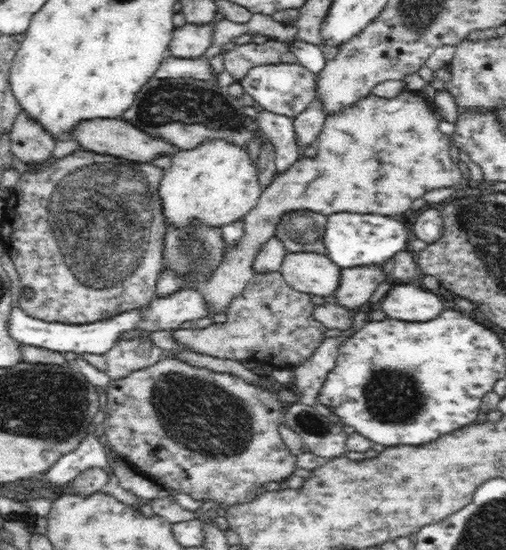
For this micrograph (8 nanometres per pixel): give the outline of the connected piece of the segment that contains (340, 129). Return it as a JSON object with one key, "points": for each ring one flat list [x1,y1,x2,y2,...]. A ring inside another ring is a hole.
{"points":[[404,89,398,95,393,98,380,98,375,95,368,95,367,97,360,98,355,105,348,106,343,112,336,113,335,116,327,116,324,120,321,132,315,144,317,145,317,153,313,157,306,157,304,155,299,156,300,158,287,170,276,174,273,182,262,189,261,196,257,201,257,204,244,216,244,235,243,238,236,244,235,247,230,247,226,254,223,256,221,266,217,267,213,278,209,279,209,282,205,283,205,287,201,290,204,299,206,300,206,308,210,309,209,315,219,314,219,312,226,311,229,303,243,290,245,286,255,276,255,271,252,269,252,264,256,260,257,252,259,249,273,237,273,230,277,225,280,224,281,218,286,216,288,213,295,212,296,210,310,210,313,213,323,214,326,217,329,214,335,214,340,212,350,212,357,214,378,214,381,216,390,217,393,214,403,214,411,208,411,202,421,198,425,192,429,190,435,190,436,188,449,188,461,182,461,171,456,164,455,152,450,144,450,136,439,131,439,123,443,118,437,119,436,115,440,114,438,109,433,102,429,101,426,97,421,95,421,91,413,91]]}

